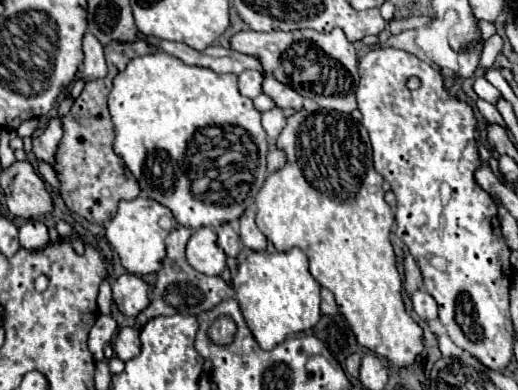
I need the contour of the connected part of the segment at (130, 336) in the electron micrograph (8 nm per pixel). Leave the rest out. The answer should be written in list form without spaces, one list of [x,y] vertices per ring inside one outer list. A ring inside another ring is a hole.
[[[134,327],[120,329],[116,333],[114,353],[122,361],[128,361],[128,359],[132,359],[132,357],[136,357],[140,353],[140,339],[138,339],[138,331]]]

